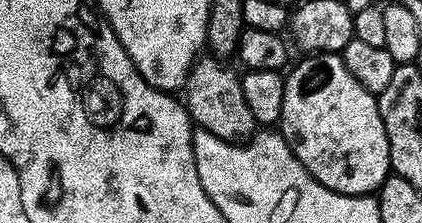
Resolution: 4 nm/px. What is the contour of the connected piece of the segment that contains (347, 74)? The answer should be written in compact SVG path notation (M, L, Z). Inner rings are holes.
M314 53L302 58L297 66L294 64L288 70L285 79L283 111L279 122L281 136L291 147L295 159L299 159L299 163L303 163L306 171L323 183L323 187L356 197L376 194L391 173L387 131L379 115L376 96L369 93L367 87L351 75L351 71L347 71L340 53Z

